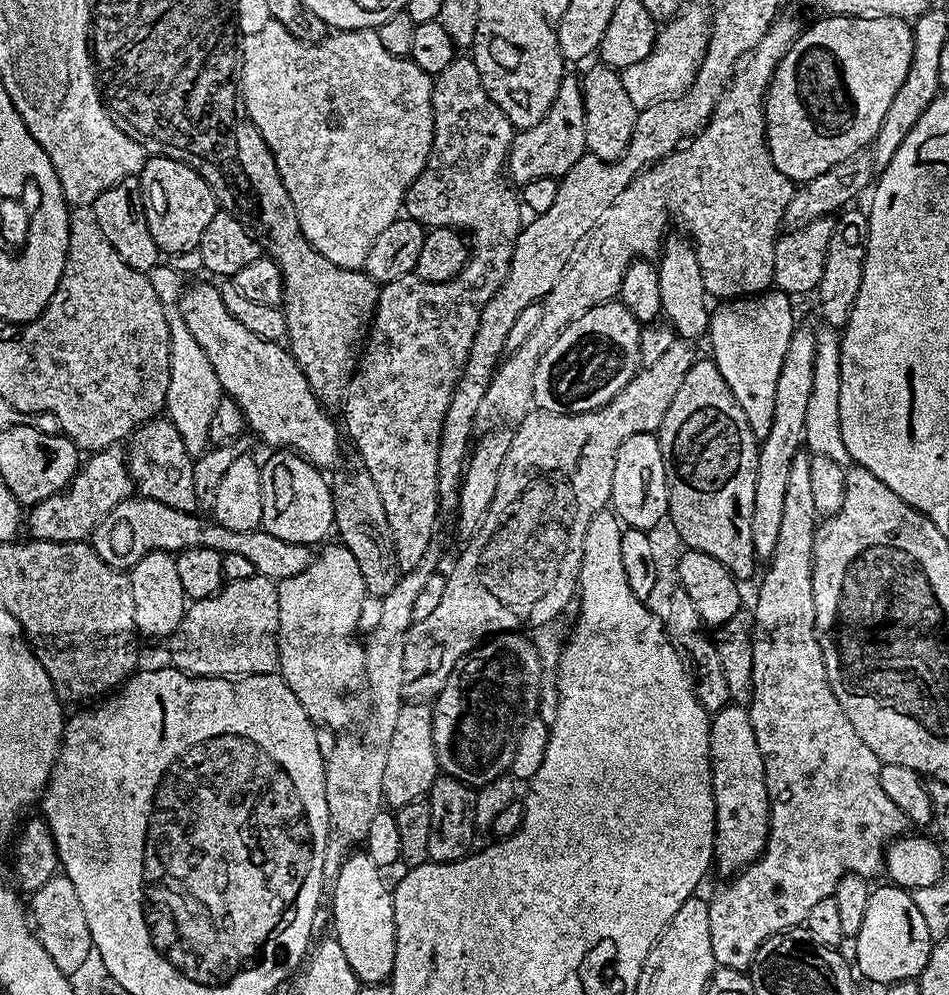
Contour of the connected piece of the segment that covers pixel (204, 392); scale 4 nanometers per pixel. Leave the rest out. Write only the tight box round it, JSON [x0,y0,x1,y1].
[146,262,222,458]

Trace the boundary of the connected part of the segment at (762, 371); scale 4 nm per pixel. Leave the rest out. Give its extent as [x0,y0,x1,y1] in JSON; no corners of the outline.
[707,290,794,441]

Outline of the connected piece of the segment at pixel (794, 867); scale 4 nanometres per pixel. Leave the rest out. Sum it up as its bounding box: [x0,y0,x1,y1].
[708,450,909,970]

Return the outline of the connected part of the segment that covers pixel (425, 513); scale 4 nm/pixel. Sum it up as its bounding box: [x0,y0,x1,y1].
[342,55,518,570]

